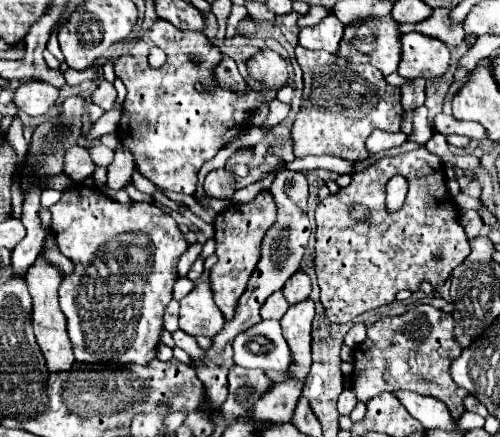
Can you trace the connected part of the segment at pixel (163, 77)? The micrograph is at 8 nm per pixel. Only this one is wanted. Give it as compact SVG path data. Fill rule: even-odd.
M157 19L129 53L113 61L115 75L125 83L129 95L129 101L123 103L117 137L123 147L127 139L137 171L161 189L193 195L201 165L251 127L251 115L263 101L261 87L249 87L243 97L219 87L213 73L221 59L221 51L203 33L179 33L171 23ZM151 47L161 47L167 53L167 61L159 69L153 69L147 61ZM191 53L199 57L199 65L191 61ZM195 83L205 85L205 91L193 89Z

